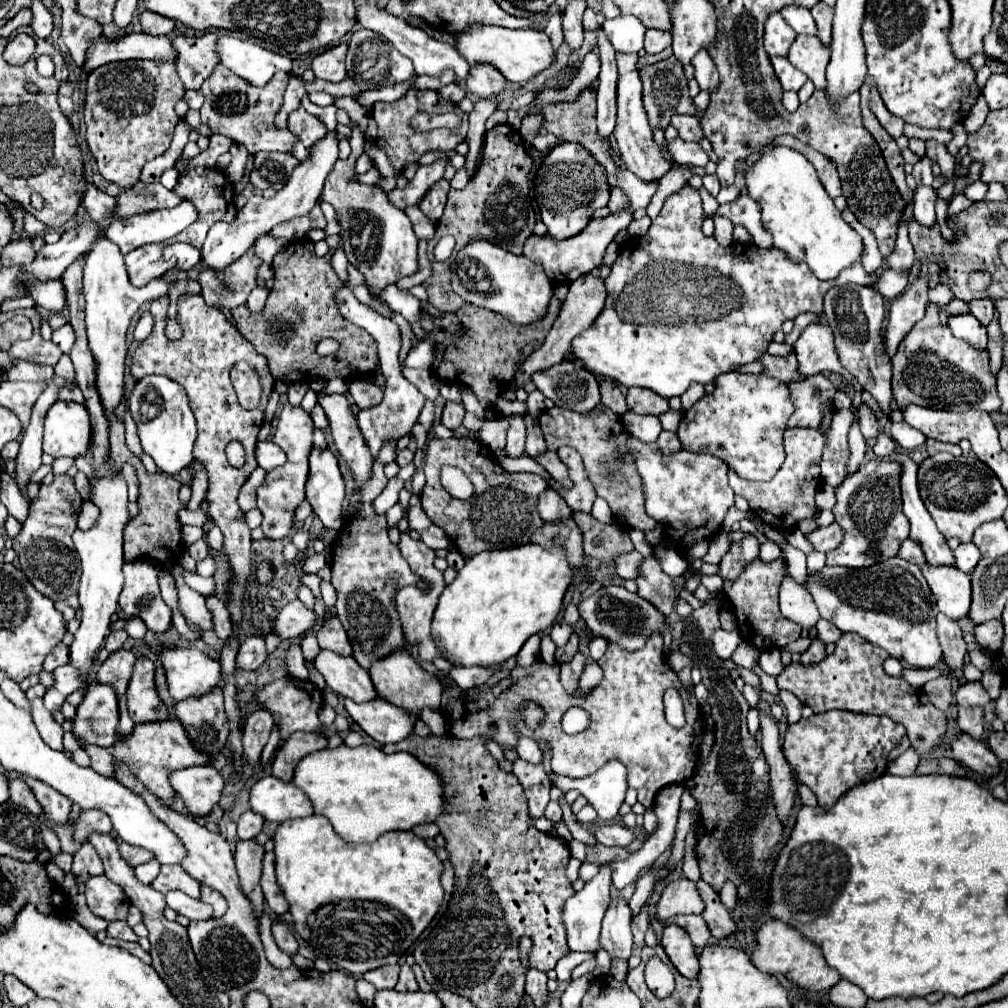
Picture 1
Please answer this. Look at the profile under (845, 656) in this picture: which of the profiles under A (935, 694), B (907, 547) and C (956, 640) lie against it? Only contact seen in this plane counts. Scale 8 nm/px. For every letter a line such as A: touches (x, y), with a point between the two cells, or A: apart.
A: touches (932, 703)
B: apart
C: apart

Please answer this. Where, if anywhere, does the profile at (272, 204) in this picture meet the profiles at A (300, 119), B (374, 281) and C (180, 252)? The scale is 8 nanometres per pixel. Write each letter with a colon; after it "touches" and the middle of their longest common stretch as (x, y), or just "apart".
A: touches (318, 139)
B: touches (325, 180)
C: touches (199, 258)

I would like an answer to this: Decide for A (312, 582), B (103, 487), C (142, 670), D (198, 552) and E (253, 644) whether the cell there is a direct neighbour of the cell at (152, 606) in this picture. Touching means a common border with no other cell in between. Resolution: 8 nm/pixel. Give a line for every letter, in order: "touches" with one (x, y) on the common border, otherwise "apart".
A: apart
B: touches (122, 584)
C: apart
D: apart
E: apart

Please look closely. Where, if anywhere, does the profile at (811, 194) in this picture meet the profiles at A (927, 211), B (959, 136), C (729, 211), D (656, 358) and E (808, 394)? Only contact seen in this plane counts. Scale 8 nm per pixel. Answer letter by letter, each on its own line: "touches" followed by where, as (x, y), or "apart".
A: apart
B: apart
C: touches (760, 216)
D: touches (800, 262)
E: apart

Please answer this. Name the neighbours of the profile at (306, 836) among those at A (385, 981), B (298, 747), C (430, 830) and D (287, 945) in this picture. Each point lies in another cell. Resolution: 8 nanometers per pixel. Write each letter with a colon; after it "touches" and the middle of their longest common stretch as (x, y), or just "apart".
A: touches (379, 966)
B: apart
C: touches (417, 835)
D: touches (296, 936)

